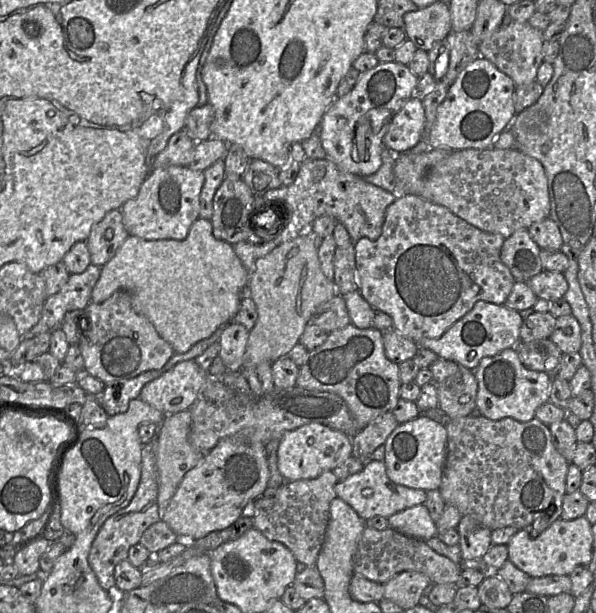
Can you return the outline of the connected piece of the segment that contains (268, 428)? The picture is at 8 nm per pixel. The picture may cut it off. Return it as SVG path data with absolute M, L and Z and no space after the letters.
M226 370L222 375L209 377L189 410L191 413L189 441L202 453L207 453L220 440L228 437L243 438L248 443L265 444L272 439L280 440L285 432L310 423L325 425L343 432L350 438L357 433L346 403L337 394L294 386L288 389L274 388L257 396L252 393L241 370Z

